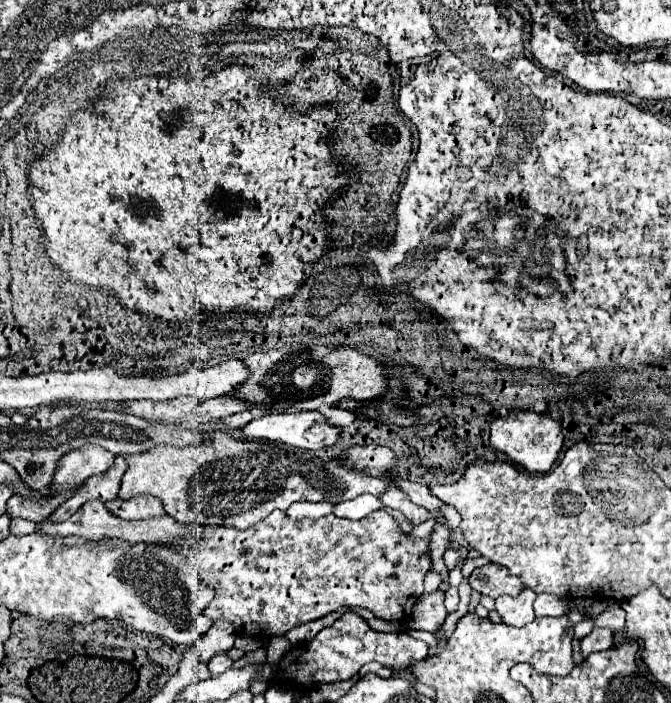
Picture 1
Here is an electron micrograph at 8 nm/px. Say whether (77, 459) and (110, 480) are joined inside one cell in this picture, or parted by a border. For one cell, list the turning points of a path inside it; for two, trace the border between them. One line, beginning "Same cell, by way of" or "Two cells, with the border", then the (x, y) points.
Two cells, with the border (78, 488), (81, 488), (81, 485), (88, 478), (96, 476), (96, 474), (103, 474), (106, 470), (109, 470), (114, 465), (117, 457)

